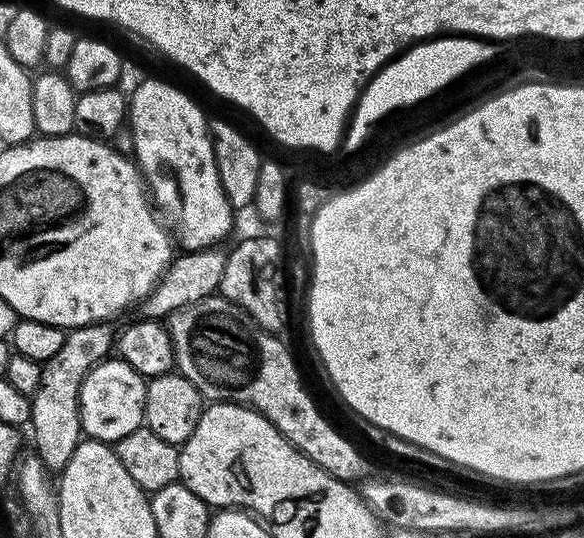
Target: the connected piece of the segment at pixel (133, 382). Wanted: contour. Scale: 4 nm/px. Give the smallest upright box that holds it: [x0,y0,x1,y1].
[80,356,147,444]

